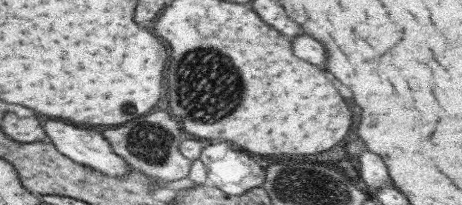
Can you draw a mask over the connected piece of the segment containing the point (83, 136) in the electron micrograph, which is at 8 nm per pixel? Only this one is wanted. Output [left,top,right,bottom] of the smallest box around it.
[43,121,130,177]

